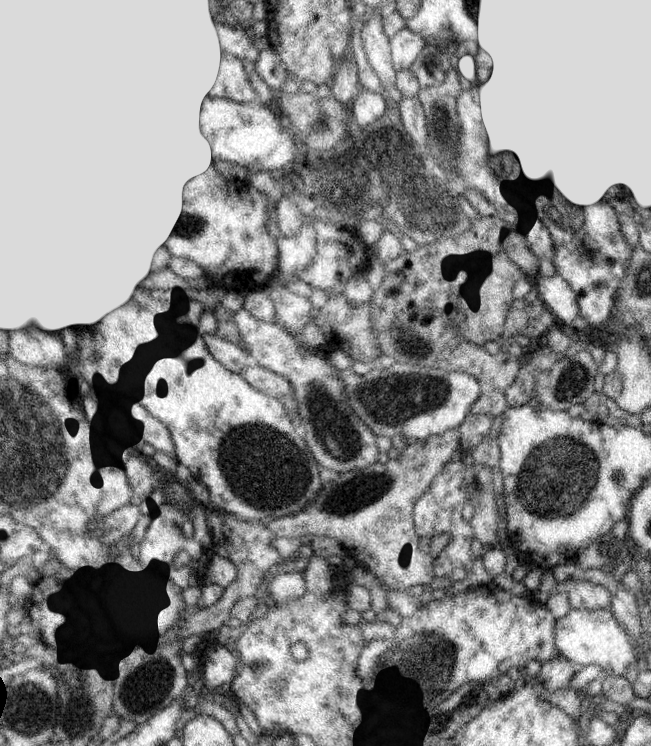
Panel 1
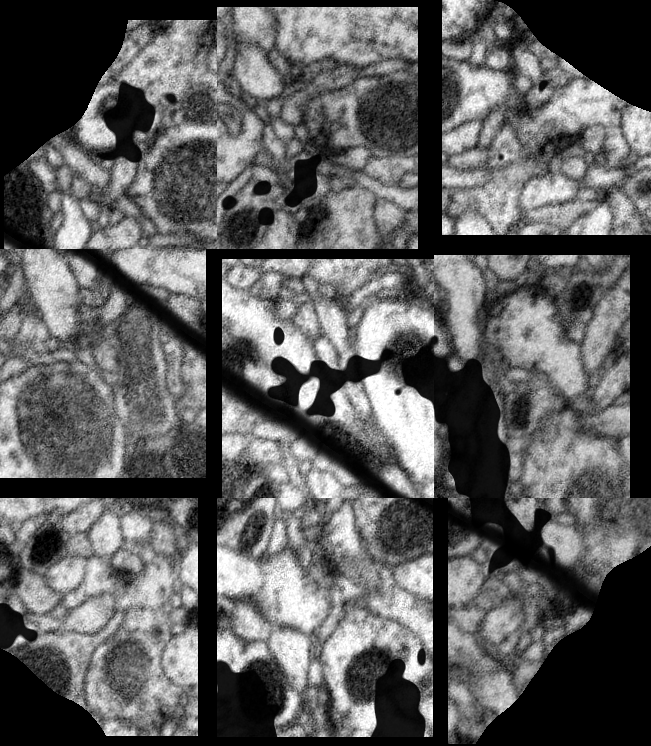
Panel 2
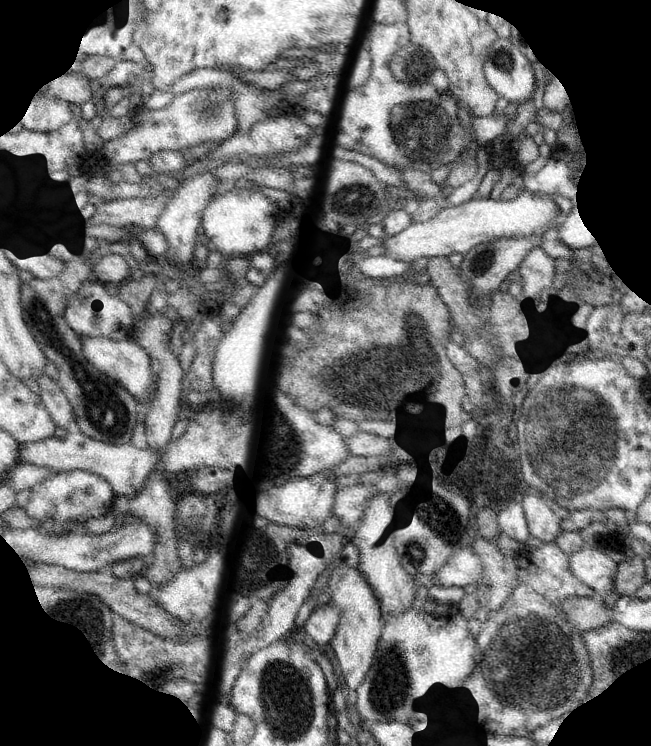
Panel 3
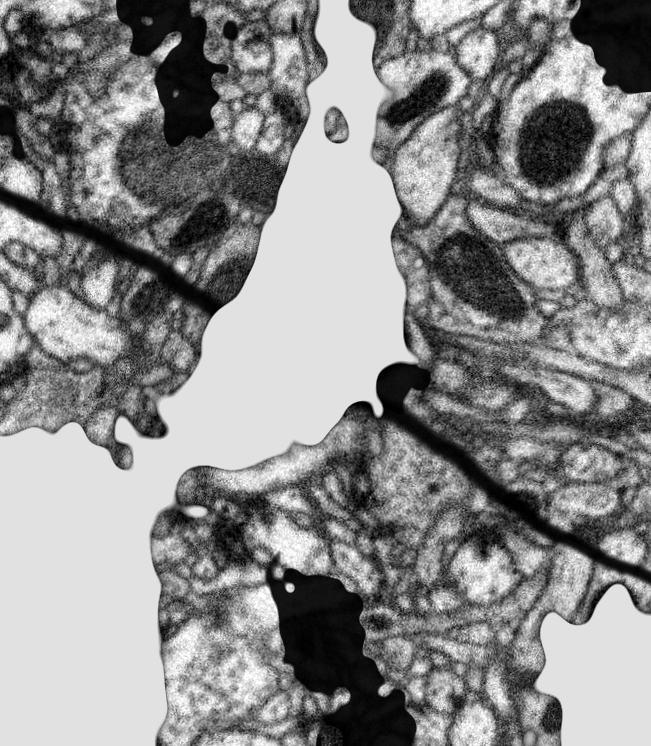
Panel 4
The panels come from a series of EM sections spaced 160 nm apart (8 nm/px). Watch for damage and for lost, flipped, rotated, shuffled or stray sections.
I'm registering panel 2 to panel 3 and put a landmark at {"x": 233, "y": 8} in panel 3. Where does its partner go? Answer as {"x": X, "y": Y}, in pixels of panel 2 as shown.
{"x": 359, "y": 17}

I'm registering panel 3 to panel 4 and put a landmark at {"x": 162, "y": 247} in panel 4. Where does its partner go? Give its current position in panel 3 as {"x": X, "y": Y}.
{"x": 505, "y": 367}

